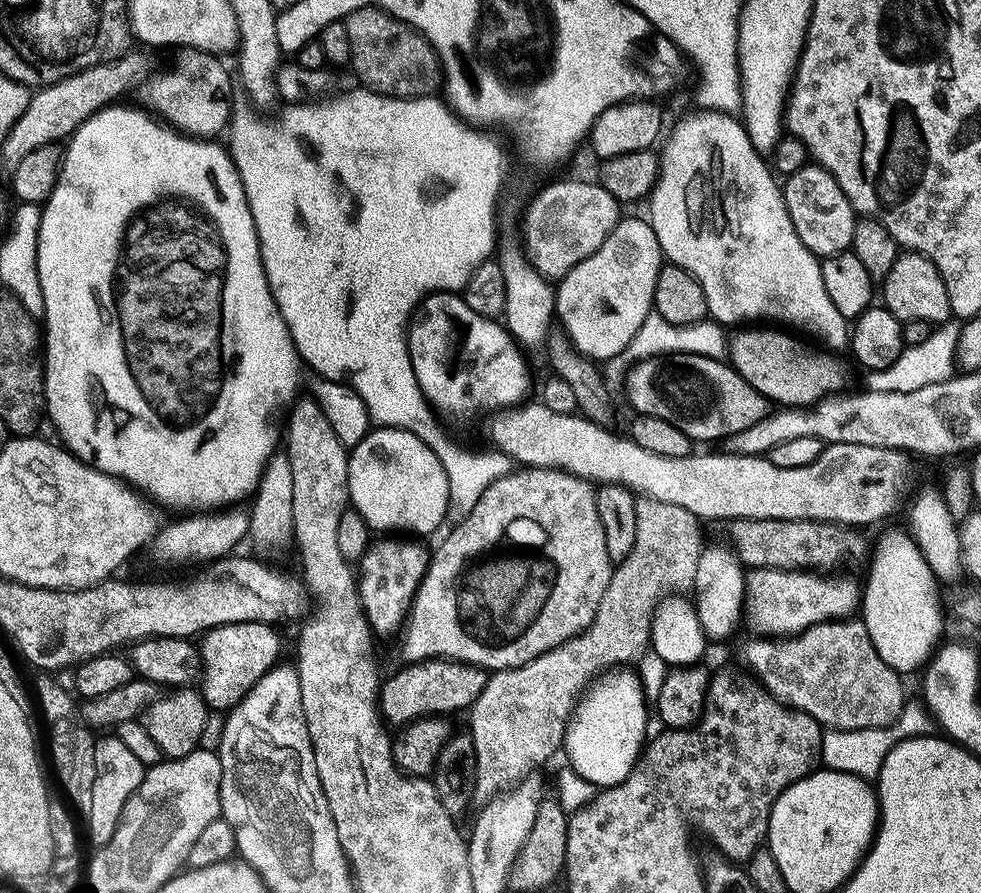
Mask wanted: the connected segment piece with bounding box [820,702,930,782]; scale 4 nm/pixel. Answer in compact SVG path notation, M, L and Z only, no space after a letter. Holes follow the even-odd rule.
M905 703L904 711L899 718L884 728L867 728L866 730L838 730L829 728L824 732L820 759L823 767L838 770L842 774L854 774L863 780L872 782L879 777L882 762L886 762L886 754L894 750L900 740L908 740L912 736L923 736L929 731L930 716L919 703ZM917 704L917 705L916 705Z

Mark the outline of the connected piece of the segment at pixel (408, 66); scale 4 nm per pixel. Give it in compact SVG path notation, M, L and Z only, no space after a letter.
M359 8L344 17L342 27L344 27L344 36L348 39L348 52L352 55L352 68L367 91L413 100L415 96L433 95L441 87L440 57L436 55L432 43L418 29L411 28L405 20L391 16L385 8Z

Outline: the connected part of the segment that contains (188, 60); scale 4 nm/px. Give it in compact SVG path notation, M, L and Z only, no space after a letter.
M185 47L173 68L165 72L149 75L142 85L144 92L143 107L149 113L155 114L165 124L183 132L185 136L193 138L216 138L224 127L229 127L228 119L232 116L232 88L228 85L228 72L224 69L224 60L217 58L208 52L202 52L196 48Z

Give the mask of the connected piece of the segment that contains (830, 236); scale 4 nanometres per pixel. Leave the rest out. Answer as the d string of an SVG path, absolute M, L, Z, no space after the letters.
M809 162L804 165L802 170L798 170L793 176L787 177L783 181L782 191L786 210L790 214L790 222L794 222L794 230L798 230L798 238L802 238L805 246L818 258L833 256L851 249L858 213L852 209L850 198L846 198L842 186L838 186L838 182L826 169L821 168L815 162Z

